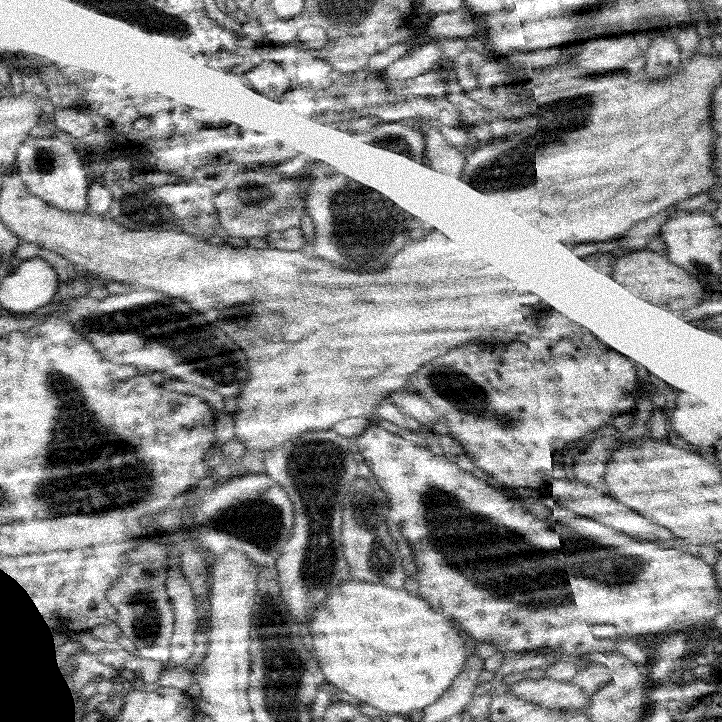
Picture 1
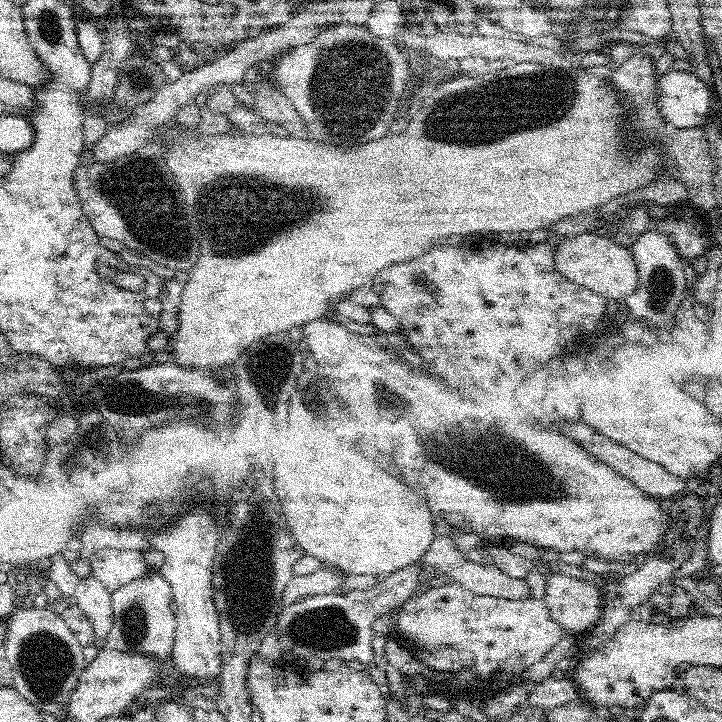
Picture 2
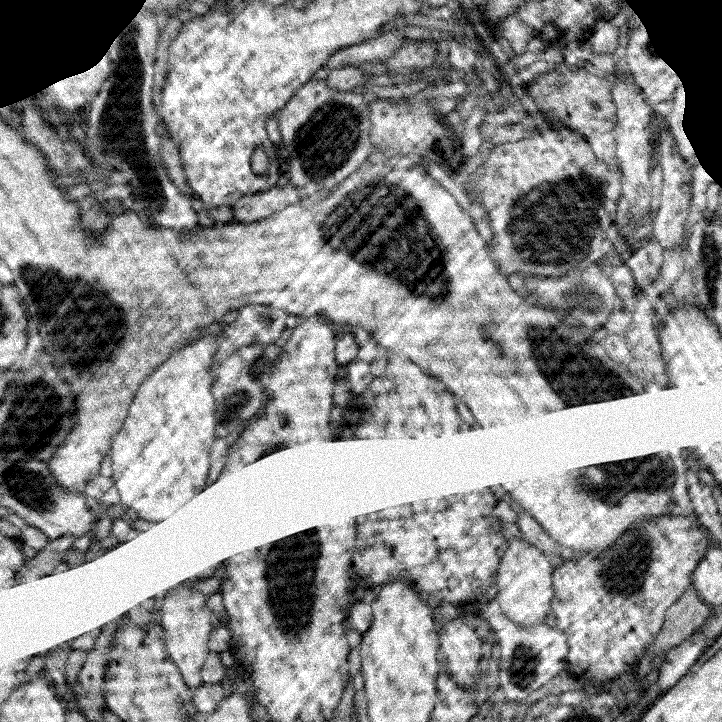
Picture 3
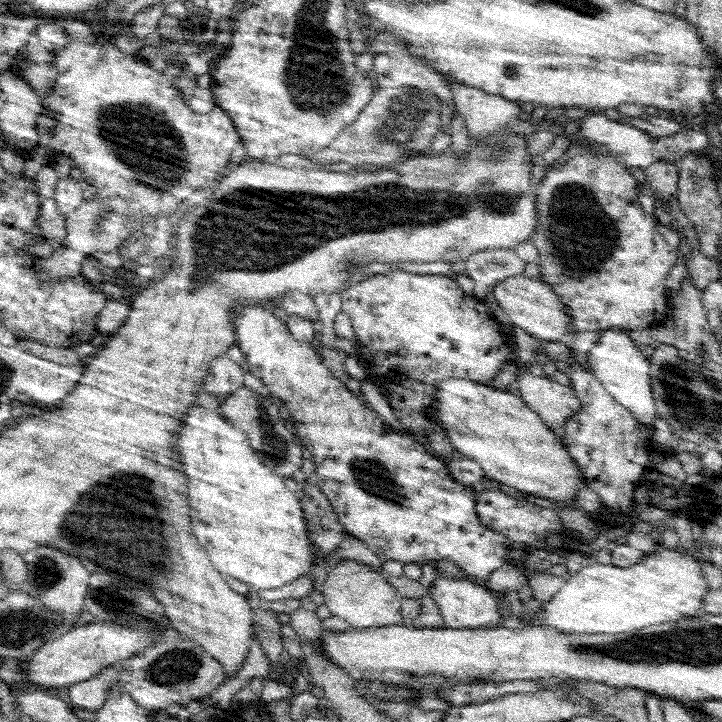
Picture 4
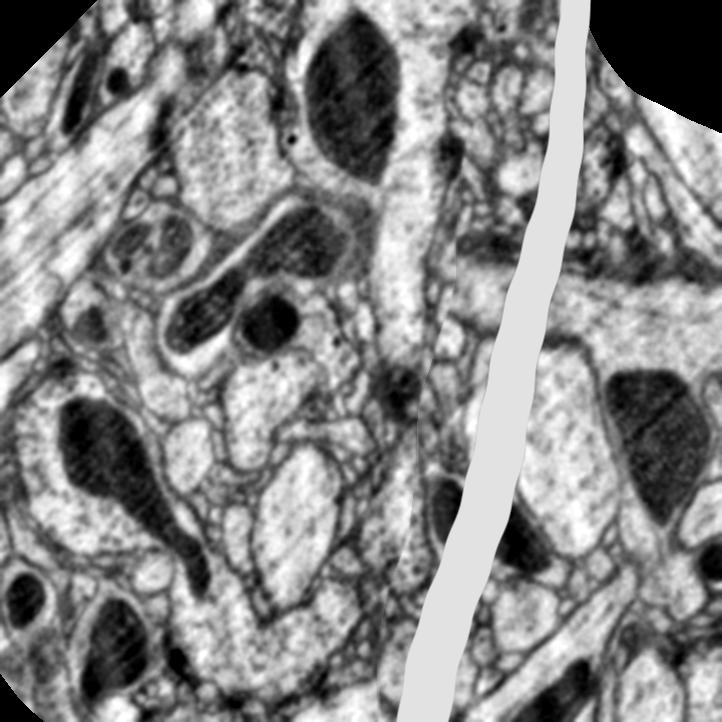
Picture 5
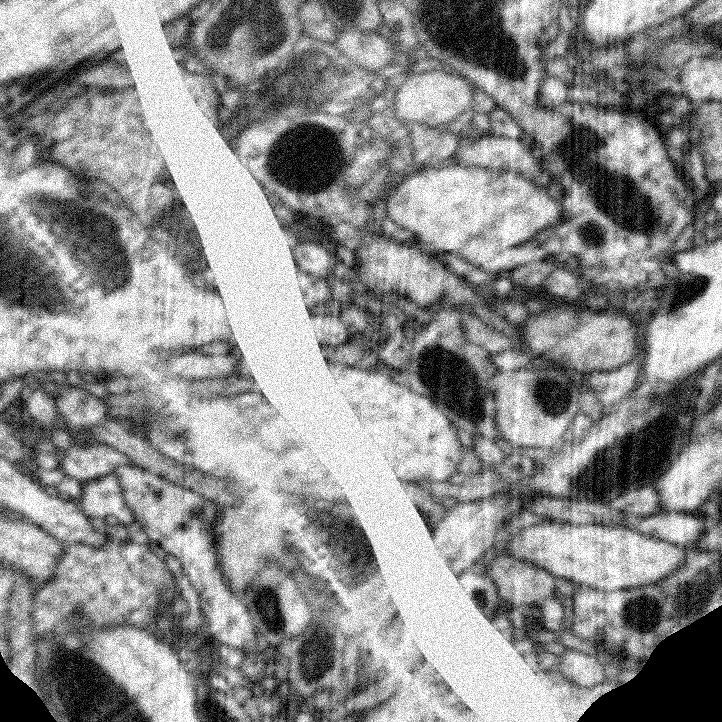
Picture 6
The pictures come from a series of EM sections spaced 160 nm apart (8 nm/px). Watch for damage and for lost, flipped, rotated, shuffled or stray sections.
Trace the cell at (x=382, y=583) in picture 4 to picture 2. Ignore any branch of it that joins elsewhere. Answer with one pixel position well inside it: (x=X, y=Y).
(x=482, y=580)

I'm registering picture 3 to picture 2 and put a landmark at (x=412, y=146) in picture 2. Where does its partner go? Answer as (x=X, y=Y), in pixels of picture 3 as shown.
(x=517, y=317)

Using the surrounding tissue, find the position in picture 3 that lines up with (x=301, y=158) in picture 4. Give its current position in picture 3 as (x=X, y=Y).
(x=484, y=237)

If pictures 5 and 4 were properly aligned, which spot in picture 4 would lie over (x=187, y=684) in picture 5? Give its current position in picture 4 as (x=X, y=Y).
(x=661, y=477)

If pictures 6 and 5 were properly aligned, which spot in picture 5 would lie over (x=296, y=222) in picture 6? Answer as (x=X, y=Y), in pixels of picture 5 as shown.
(x=329, y=284)

